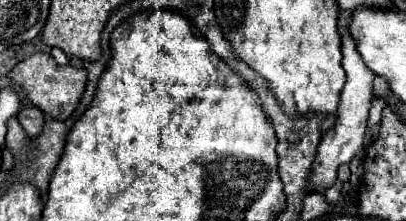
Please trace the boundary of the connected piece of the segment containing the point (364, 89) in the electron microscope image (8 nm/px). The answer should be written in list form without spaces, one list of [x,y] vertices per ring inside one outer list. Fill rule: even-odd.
[[[348,31],[340,33],[342,35],[342,65],[344,65],[344,71],[348,75],[348,81],[340,93],[340,103],[338,103],[338,109],[336,109],[336,115],[338,115],[338,121],[336,125],[324,135],[322,143],[318,145],[318,155],[316,155],[316,161],[312,165],[312,173],[310,173],[310,185],[312,187],[318,187],[320,189],[328,189],[330,185],[334,185],[336,181],[336,169],[338,165],[342,163],[350,163],[354,157],[358,157],[360,153],[364,153],[364,137],[366,137],[366,121],[368,121],[368,111],[370,111],[370,105],[374,101],[374,79],[376,79],[376,73],[370,71],[362,57],[358,55],[356,51],[356,45],[354,45],[354,39]]]

